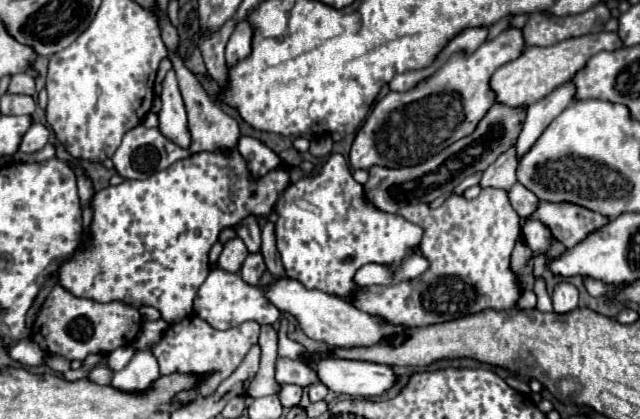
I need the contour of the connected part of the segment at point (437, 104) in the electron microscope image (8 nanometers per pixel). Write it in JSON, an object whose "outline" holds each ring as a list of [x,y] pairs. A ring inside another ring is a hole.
{"outline":[[[505,28],[493,40],[483,42],[475,52],[453,54],[431,78],[419,82],[415,88],[407,92],[391,90],[389,96],[375,104],[365,124],[359,128],[351,146],[351,168],[415,166],[469,136],[495,104],[491,102],[491,74],[499,66],[515,60],[523,50],[521,28]]]}

